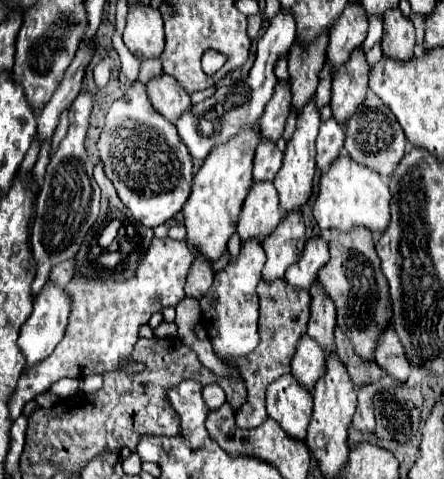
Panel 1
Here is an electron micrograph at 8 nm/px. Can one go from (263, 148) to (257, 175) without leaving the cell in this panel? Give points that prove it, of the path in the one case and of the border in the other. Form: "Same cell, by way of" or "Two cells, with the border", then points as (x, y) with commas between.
Same cell, by way of (259, 162)

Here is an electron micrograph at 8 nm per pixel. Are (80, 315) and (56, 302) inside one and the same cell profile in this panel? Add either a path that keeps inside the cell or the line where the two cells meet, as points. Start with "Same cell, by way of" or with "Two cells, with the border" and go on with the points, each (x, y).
Two cells, with the border (24, 371), (34, 368), (34, 365), (50, 357), (58, 343), (64, 338), (71, 311), (71, 301), (64, 288)

